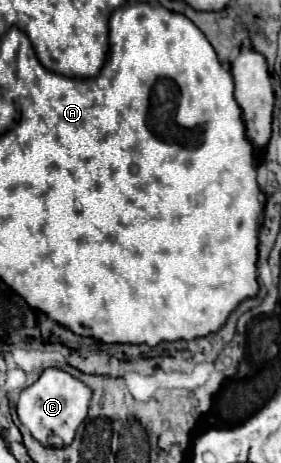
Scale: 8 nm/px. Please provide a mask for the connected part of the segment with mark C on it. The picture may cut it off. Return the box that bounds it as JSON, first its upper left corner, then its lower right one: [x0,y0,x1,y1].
[18,368,92,446]

